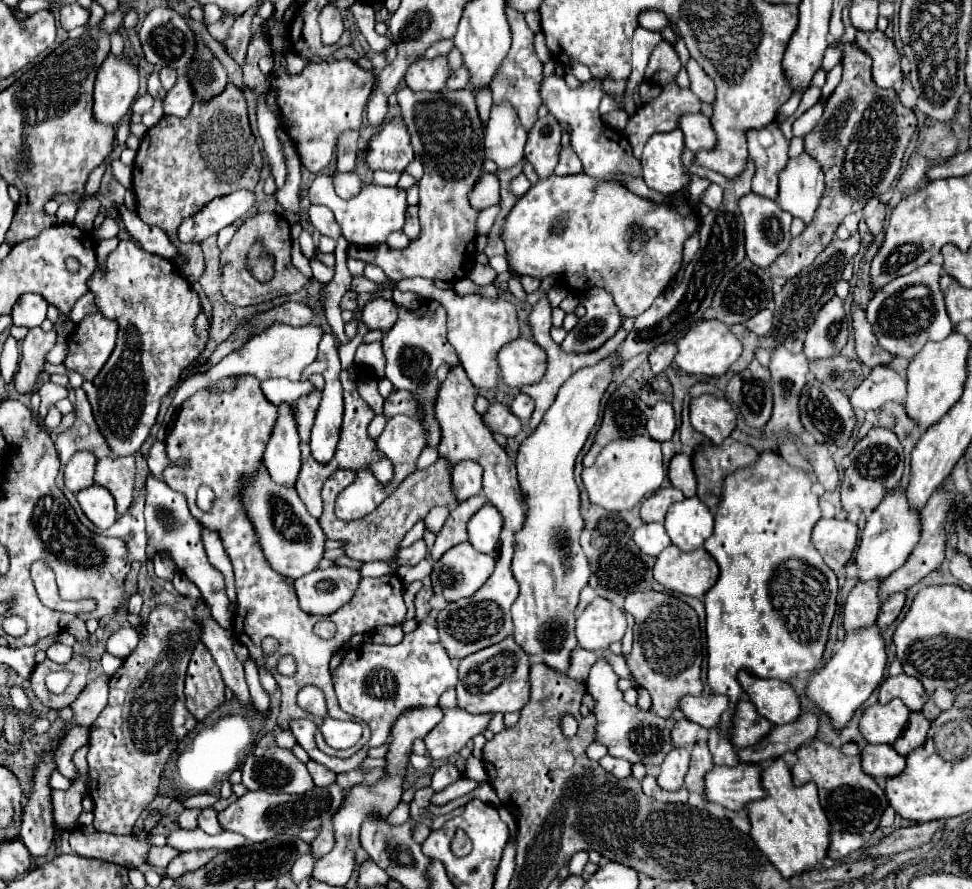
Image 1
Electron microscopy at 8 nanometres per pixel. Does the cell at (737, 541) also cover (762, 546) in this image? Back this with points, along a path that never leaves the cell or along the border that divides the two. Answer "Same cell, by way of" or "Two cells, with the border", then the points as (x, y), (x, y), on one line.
Same cell, by way of (731, 546)

